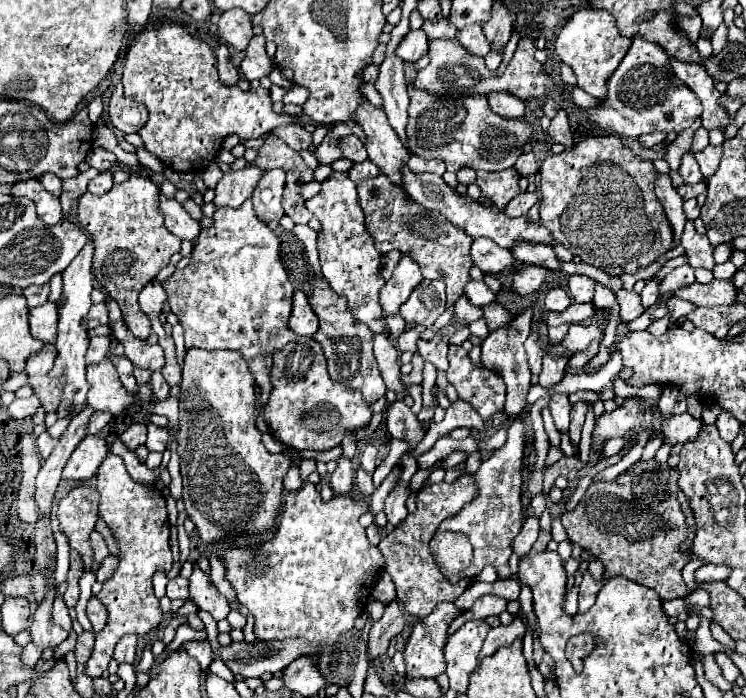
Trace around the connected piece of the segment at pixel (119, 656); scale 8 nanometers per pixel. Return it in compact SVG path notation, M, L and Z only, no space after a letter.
M125 634L117 642L117 646L115 646L115 660L117 662L129 662L129 664L133 664L133 660L135 660L135 648L137 648L137 636Z

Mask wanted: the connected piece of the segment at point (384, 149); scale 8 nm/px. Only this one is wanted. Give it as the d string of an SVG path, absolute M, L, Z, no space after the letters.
M359 104L357 112L353 112L353 120L365 132L365 148L369 152L369 160L377 164L377 168L399 188L403 188L401 166L409 160L409 152L399 140L397 132L391 128L383 108L373 104Z

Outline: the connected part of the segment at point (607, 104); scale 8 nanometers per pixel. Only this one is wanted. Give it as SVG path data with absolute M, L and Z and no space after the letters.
M641 36L633 38L627 56L609 78L607 88L607 100L599 108L585 110L587 118L605 130L623 134L625 138L637 138L655 130L679 134L701 116L701 102L693 92L689 92L689 88L685 88L685 84L681 84L681 80L677 80L677 76L673 76L665 50L655 42L643 40Z

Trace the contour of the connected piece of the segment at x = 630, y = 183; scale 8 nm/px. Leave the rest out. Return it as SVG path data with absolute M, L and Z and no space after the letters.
M591 136L583 142L579 142L575 148L569 148L561 154L551 154L545 158L543 166L541 166L541 180L539 180L539 188L541 188L541 204L539 204L539 210L541 210L541 224L553 234L555 242L563 244L567 250L571 250L575 256L581 256L583 262L595 266L595 268L601 268L605 270L607 274L611 276L621 276L621 274L635 274L639 268L645 268L649 266L659 254L665 254L669 248L671 248L671 242L673 242L673 232L669 228L669 220L655 196L655 176L657 176L657 170L653 166L653 162L649 160L641 160L639 156L635 156L623 142L619 136Z

